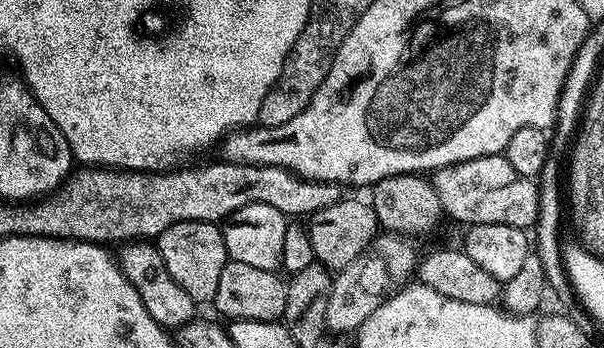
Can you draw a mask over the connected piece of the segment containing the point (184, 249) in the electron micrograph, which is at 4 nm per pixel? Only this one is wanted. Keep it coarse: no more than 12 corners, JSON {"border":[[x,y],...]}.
{"border":[[219,223],[172,224],[156,247],[194,303],[228,261]]}

